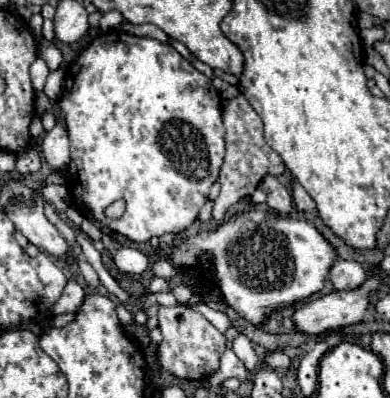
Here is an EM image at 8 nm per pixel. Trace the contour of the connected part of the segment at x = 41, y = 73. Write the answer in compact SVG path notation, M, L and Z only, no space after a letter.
M38 57L38 59L32 63L32 67L30 67L30 77L32 77L32 83L34 83L36 93L42 93L42 91L44 91L44 83L46 83L48 73L50 73L50 69L48 69L46 61Z

